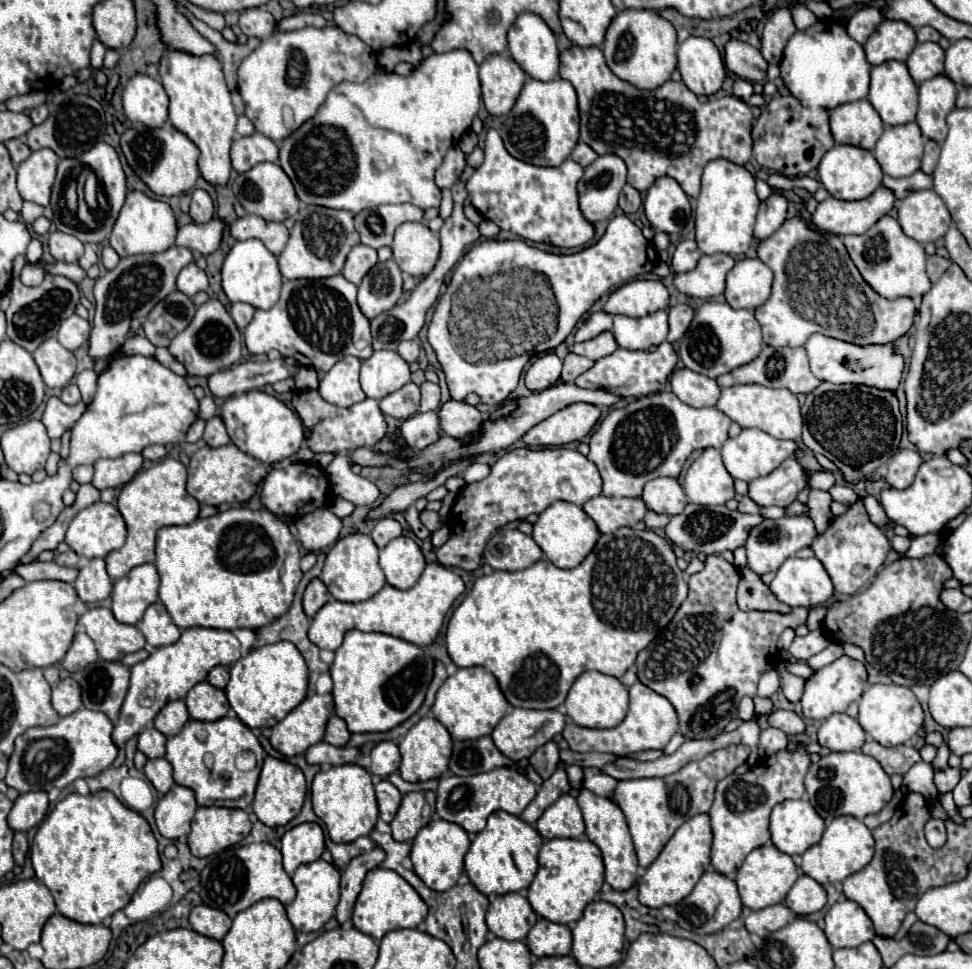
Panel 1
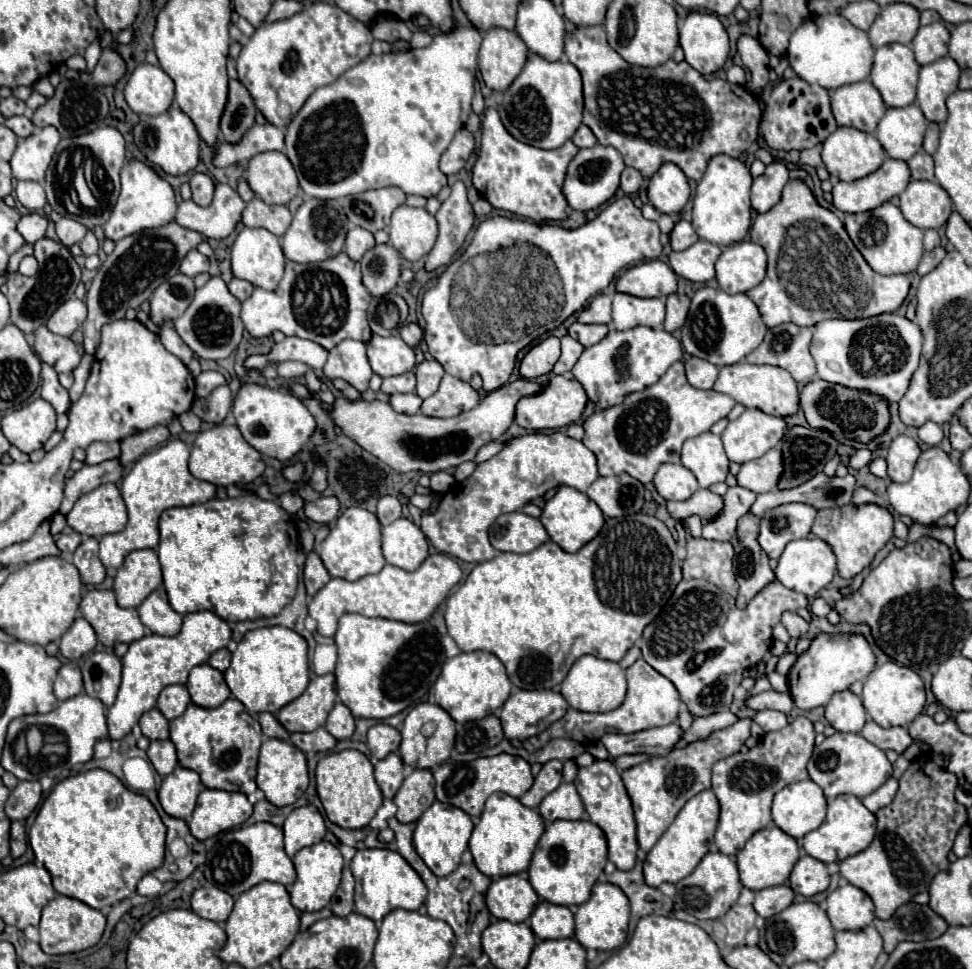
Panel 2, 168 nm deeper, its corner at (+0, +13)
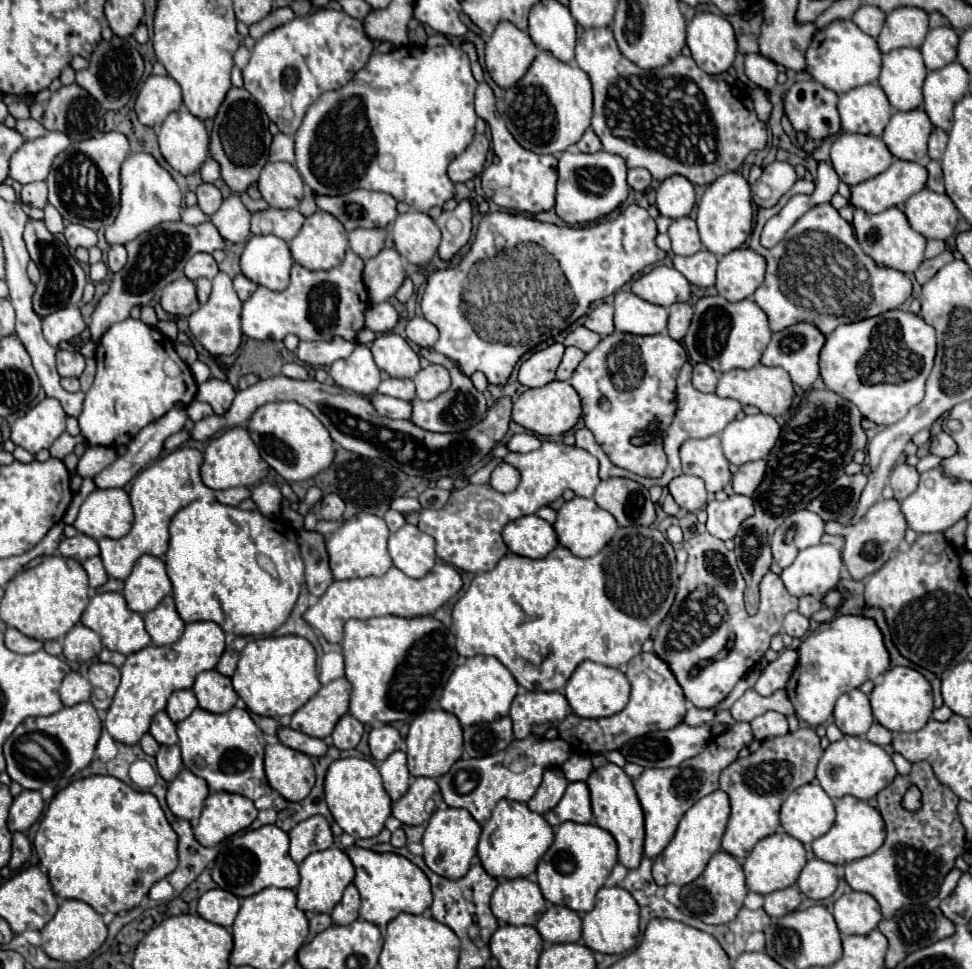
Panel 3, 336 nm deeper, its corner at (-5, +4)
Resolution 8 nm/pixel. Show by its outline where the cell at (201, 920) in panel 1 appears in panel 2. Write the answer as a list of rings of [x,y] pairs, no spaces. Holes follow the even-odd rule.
[[[202,886],[192,894],[192,910],[212,922],[226,922],[234,906],[230,894],[218,890],[216,886]]]

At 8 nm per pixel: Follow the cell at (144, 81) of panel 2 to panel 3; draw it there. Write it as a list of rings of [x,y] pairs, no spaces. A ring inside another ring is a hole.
[[[151,75],[139,91],[135,111],[143,125],[157,129],[169,113],[181,107],[181,103],[181,87],[175,79]]]

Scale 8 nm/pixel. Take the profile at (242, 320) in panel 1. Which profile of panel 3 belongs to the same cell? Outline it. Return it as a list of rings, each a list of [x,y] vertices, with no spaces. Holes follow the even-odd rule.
[[[243,273],[235,275],[235,279],[233,279],[233,287],[235,287],[235,291],[237,291],[237,295],[239,295],[241,301],[249,299],[249,295],[253,293],[253,289],[257,289],[257,285],[255,285],[253,281],[249,281]]]

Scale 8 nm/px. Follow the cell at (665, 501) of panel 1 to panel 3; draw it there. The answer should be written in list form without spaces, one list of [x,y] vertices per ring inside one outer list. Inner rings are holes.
[[[681,475],[669,483],[669,493],[685,511],[699,511],[707,505],[707,489],[699,477]]]

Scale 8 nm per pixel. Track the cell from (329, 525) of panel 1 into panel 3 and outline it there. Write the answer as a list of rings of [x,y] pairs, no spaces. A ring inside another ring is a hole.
[[[329,493],[321,499],[321,517],[327,521],[339,521],[345,513],[345,503],[335,493]]]

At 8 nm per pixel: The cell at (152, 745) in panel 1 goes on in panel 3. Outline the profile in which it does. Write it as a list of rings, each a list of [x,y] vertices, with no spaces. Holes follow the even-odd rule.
[[[165,711],[157,713],[151,721],[151,729],[149,733],[155,737],[157,743],[161,745],[177,745],[179,737],[175,733],[175,723],[169,719],[169,715]]]

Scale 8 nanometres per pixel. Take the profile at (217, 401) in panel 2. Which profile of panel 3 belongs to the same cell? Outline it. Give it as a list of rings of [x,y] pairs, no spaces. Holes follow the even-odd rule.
[[[207,379],[205,383],[199,385],[195,399],[201,399],[213,407],[215,413],[225,413],[229,405],[233,403],[235,397],[235,387],[229,381],[221,379]]]

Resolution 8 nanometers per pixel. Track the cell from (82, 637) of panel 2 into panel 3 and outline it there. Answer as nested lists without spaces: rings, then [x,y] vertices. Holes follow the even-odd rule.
[[[77,623],[63,639],[63,655],[69,661],[85,663],[93,661],[101,651],[101,639],[91,629],[85,629],[85,625]]]

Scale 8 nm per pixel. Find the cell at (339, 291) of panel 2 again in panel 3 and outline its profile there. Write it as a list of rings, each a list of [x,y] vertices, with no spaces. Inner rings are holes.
[[[353,251],[345,255],[339,267],[333,267],[329,271],[309,271],[299,263],[295,263],[291,271],[291,283],[285,291],[271,291],[267,287],[257,287],[257,291],[243,303],[243,309],[241,309],[243,335],[251,339],[261,339],[261,341],[263,339],[281,341],[289,333],[295,333],[301,341],[329,341],[331,337],[341,335],[347,341],[355,341],[357,333],[363,329],[363,317],[369,305],[369,297],[367,297],[361,273],[363,273],[363,259],[357,257]]]

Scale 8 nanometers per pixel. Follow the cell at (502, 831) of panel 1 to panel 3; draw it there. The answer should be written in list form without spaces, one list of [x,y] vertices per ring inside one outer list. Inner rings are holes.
[[[501,799],[493,809],[491,819],[483,825],[477,855],[491,877],[515,879],[533,873],[537,861],[543,857],[543,853],[549,849],[551,843],[553,843],[553,829],[539,813],[533,813],[525,803]]]

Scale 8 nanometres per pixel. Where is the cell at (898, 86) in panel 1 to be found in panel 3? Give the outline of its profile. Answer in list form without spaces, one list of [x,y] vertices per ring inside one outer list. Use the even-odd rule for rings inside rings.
[[[893,49],[883,55],[883,69],[879,75],[879,85],[883,87],[889,103],[899,111],[911,111],[921,107],[923,103],[923,81],[925,81],[927,69],[923,63],[923,57],[919,49]]]

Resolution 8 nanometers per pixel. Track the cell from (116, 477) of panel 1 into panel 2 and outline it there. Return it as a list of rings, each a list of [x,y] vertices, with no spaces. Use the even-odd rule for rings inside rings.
[[[94,442],[86,450],[86,464],[102,464],[112,458],[120,458],[120,442]]]

